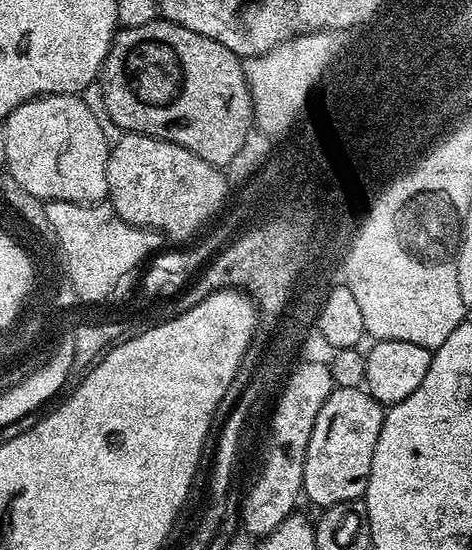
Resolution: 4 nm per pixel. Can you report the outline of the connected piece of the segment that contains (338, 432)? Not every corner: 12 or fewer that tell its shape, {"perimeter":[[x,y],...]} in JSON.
{"perimeter":[[362,388],[324,400],[302,494],[325,508],[365,495],[383,413]]}

